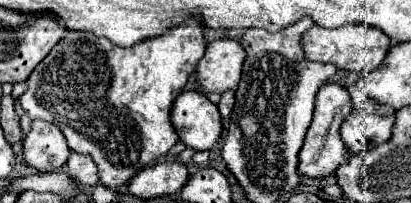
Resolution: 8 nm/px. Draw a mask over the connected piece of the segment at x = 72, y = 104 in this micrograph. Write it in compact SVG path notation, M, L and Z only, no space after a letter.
M186 20L186 24L152 40L144 40L134 48L114 46L110 40L98 38L90 32L66 32L66 38L58 42L30 74L28 90L18 100L32 120L54 122L64 132L72 152L90 156L98 166L100 182L104 186L126 186L134 174L178 144L180 138L172 128L170 110L196 70L198 60L204 56L204 32L206 28L202 28L198 20Z

